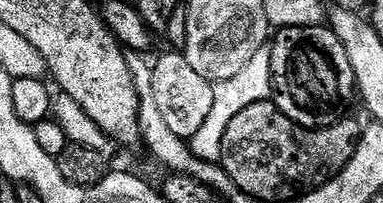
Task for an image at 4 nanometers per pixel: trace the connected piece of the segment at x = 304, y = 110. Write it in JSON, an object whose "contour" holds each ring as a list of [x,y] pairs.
{"contour":[[[326,25],[279,30],[274,35],[270,46],[272,48],[273,101],[278,110],[285,112],[285,116],[289,116],[289,120],[310,130],[320,130],[337,124],[342,118],[352,113],[351,105],[357,102],[353,64],[349,64],[346,46],[341,44],[339,37]]]}

